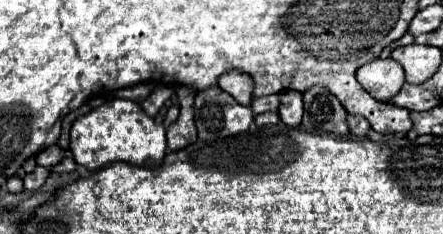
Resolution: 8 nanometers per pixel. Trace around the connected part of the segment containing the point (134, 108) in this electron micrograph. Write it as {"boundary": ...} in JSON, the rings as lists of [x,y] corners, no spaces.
{"boundary":[[[113,99],[91,113],[79,117],[71,127],[71,145],[69,145],[73,159],[89,171],[101,169],[107,163],[123,161],[139,167],[153,167],[161,165],[167,149],[165,141],[165,127],[155,123],[141,105],[129,99]]]}

